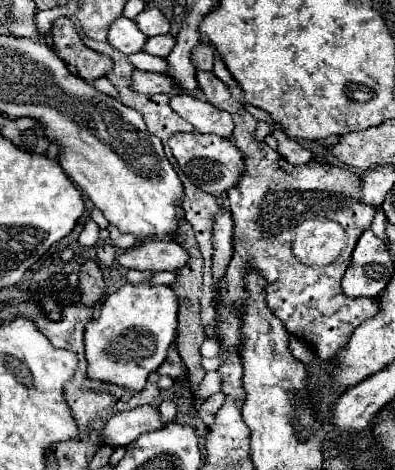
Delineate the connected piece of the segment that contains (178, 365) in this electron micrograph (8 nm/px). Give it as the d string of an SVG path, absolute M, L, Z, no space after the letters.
M175 344L169 346L167 358L165 358L165 362L159 366L157 374L161 374L161 376L169 376L169 378L173 378L173 380L179 378L181 374L185 374L185 364L183 364L183 360L181 360L181 356L179 356Z

